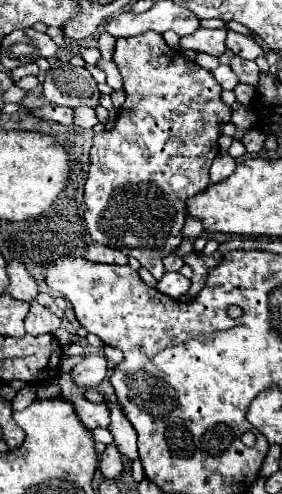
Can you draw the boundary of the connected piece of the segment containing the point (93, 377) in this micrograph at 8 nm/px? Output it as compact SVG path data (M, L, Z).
M88 354L84 360L72 368L72 380L80 388L96 388L108 372L106 358L100 354Z

